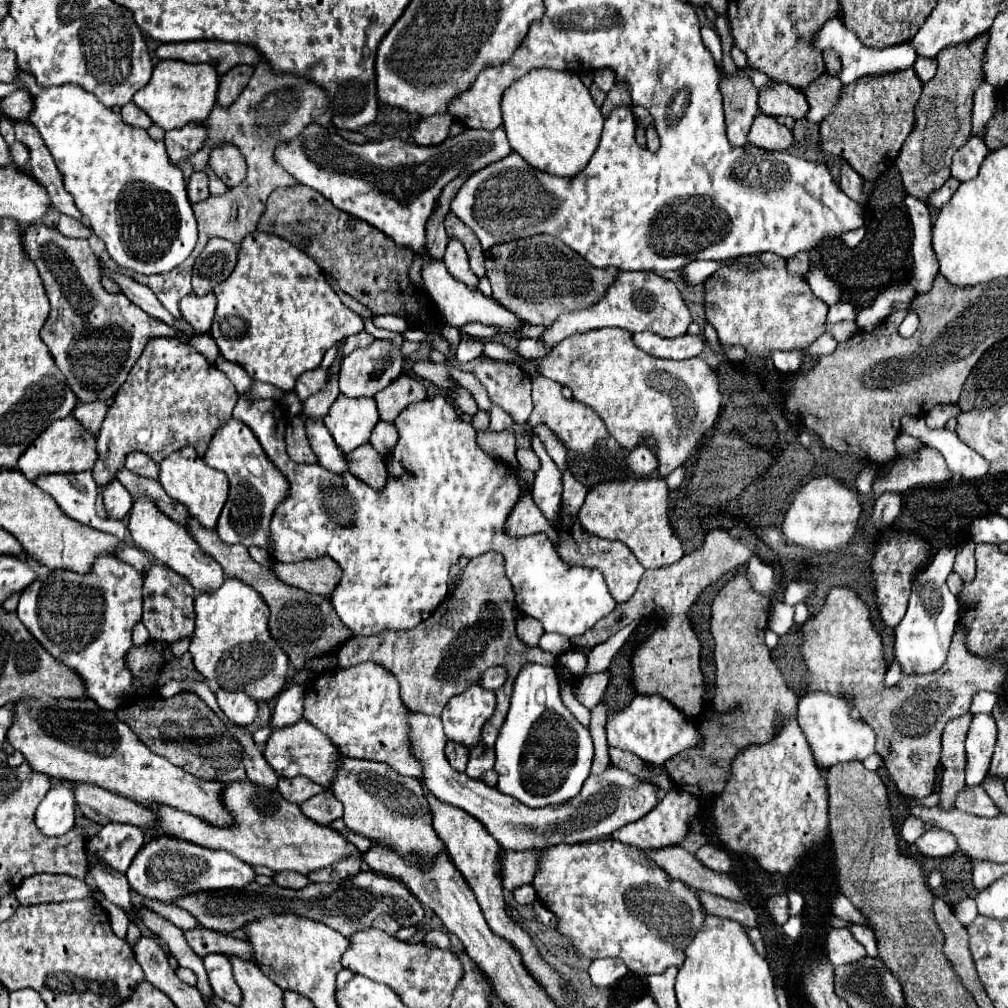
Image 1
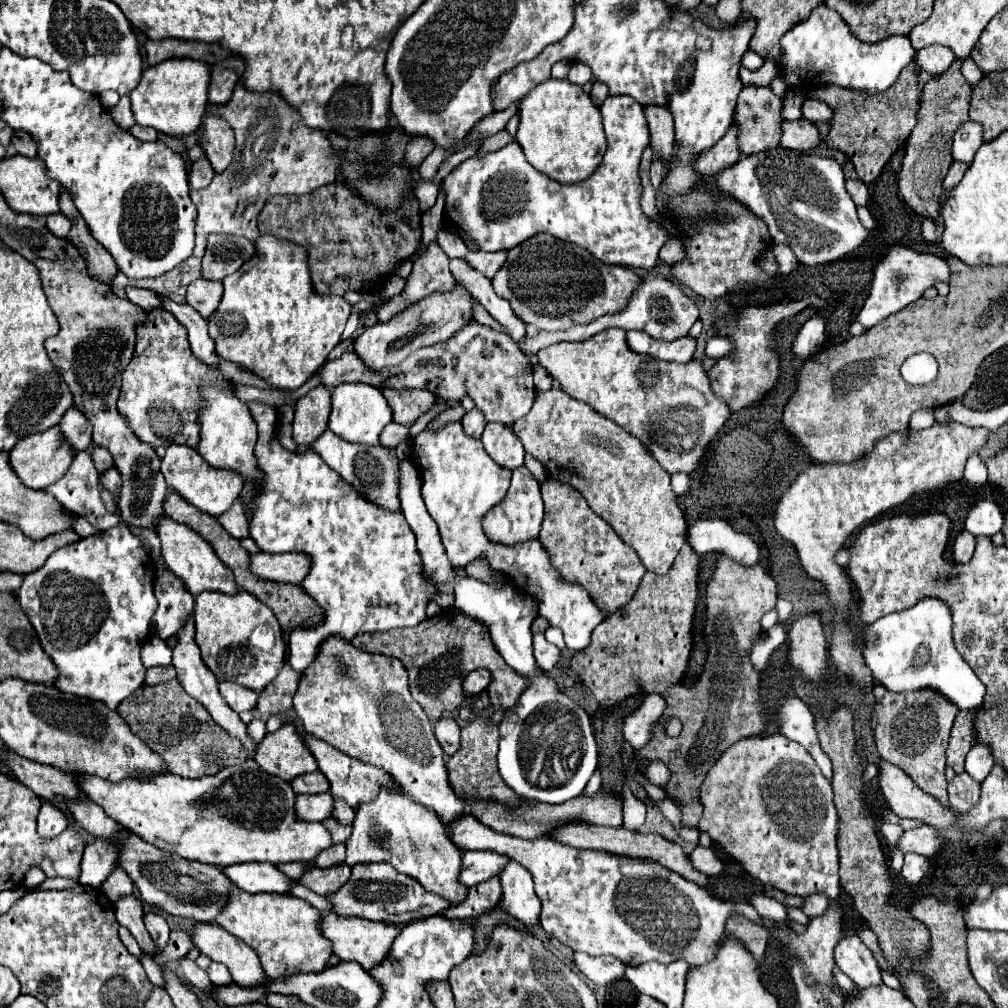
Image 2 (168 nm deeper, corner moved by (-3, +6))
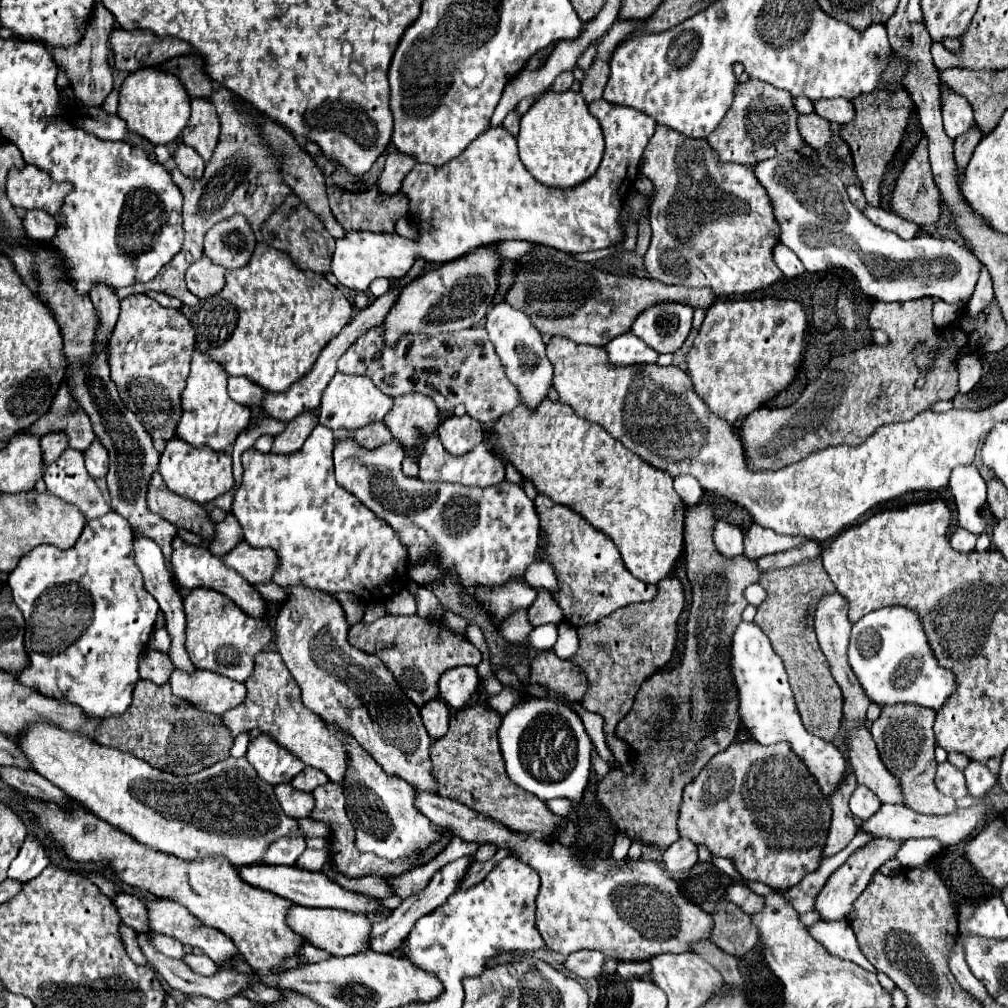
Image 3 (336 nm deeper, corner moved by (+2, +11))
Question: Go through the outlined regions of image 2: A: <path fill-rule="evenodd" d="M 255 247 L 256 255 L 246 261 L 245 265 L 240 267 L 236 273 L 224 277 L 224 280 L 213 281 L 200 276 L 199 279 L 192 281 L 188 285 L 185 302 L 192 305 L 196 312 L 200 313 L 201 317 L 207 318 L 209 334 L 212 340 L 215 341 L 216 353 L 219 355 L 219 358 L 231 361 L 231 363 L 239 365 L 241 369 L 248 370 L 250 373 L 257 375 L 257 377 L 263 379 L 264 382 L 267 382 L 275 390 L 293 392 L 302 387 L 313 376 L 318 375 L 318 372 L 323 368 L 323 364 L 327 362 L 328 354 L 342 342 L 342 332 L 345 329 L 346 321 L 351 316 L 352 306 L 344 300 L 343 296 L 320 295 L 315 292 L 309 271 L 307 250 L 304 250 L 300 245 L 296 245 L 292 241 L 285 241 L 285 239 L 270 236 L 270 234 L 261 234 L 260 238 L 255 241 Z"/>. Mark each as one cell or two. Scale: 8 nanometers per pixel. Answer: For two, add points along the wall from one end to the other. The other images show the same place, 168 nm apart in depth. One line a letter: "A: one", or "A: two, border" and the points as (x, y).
A: two, border (222, 280), (221, 298), (217, 307), (207, 318)

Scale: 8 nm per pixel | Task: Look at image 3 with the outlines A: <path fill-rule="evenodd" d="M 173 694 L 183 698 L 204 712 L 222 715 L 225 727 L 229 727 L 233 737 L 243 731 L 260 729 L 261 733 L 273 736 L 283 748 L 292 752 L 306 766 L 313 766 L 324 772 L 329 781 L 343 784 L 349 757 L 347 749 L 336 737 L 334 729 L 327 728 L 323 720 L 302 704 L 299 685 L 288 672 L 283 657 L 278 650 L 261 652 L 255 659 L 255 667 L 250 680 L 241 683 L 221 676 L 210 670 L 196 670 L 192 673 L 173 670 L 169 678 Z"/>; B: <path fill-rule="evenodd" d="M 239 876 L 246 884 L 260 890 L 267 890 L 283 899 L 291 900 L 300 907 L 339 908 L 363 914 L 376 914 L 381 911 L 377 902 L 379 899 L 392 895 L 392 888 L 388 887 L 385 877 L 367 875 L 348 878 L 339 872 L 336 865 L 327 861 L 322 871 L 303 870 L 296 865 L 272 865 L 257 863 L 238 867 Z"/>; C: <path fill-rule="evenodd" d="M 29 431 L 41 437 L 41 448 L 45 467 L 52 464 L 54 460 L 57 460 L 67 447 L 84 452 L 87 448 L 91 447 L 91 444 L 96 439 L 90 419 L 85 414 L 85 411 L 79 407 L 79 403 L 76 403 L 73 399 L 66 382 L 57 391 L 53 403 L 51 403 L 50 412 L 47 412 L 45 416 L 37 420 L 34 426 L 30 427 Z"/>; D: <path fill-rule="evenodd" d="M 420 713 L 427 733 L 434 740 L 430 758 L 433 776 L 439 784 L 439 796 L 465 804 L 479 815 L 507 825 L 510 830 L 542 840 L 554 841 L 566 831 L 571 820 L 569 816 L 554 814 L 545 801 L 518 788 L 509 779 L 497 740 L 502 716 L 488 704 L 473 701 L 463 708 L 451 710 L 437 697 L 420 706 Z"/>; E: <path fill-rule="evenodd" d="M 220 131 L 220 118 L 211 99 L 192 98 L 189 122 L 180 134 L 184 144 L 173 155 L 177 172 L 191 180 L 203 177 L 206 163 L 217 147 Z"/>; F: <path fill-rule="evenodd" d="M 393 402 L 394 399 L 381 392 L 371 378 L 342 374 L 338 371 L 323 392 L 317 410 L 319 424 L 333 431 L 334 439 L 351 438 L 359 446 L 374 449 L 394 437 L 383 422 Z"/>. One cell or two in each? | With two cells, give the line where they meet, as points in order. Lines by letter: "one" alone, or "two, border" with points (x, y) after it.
A: two, border (244, 683), (246, 695), (242, 702), (221, 714)
B: two, border (322, 871), (342, 887), (377, 900)
C: two, border (41, 437), (49, 431), (62, 431), (67, 437), (69, 446)
D: two, border (453, 710), (449, 717), (446, 733), (441, 738), (434, 740)
E: two, border (183, 144), (191, 147), (205, 163)
F: two, border (382, 421), (371, 422), (357, 430), (333, 431)

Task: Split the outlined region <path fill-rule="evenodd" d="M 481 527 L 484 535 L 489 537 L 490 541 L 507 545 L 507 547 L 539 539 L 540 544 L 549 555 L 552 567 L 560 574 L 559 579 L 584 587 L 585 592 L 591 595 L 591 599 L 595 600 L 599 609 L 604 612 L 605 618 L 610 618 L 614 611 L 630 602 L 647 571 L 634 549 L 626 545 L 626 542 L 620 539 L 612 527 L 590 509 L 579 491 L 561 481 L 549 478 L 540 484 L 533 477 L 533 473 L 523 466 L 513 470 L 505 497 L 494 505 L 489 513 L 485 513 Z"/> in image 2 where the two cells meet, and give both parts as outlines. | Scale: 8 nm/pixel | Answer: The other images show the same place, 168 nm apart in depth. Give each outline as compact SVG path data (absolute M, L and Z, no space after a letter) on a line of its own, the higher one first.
M522 466L513 470L511 483L505 497L497 505L494 505L489 513L485 513L483 521L481 521L481 527L484 535L489 537L493 543L513 547L525 541L539 539L544 514L540 482L533 477L531 471Z
M546 478L540 484L540 491L545 514L539 541L548 553L552 567L560 574L560 580L584 587L604 612L605 618L610 618L614 611L630 602L647 570L634 549L590 509L575 488Z

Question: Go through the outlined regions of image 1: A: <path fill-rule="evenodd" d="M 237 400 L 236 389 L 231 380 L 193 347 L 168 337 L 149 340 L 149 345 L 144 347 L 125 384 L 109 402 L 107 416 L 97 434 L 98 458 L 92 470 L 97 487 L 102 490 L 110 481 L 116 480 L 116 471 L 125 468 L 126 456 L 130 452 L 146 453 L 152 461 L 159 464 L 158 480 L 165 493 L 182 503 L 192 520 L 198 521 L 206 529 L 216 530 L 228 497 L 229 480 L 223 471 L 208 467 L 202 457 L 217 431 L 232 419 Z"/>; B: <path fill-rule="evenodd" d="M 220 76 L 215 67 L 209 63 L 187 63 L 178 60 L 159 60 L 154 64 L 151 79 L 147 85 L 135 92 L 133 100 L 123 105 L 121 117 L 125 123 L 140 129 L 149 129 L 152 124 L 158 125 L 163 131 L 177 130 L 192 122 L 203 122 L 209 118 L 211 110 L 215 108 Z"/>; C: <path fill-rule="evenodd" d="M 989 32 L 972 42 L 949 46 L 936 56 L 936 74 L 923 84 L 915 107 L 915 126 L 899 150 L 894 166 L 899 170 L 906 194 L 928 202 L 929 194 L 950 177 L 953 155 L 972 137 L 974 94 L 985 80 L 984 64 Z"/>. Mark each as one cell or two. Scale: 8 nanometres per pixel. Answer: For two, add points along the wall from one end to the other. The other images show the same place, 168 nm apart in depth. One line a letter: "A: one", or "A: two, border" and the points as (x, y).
A: two, border (201, 458), (188, 445), (169, 454), (158, 463)
B: two, border (132, 101), (144, 112), (153, 123)
C: one

